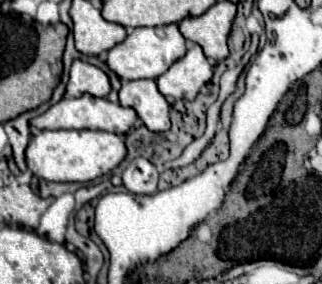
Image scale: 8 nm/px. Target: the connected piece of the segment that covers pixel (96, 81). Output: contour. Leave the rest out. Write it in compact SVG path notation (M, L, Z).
M75 60L71 64L71 72L69 72L69 82L67 82L67 94L69 96L83 96L83 94L91 94L91 96L101 96L105 98L111 90L109 78L103 70L99 70L97 66L83 62L83 60Z

